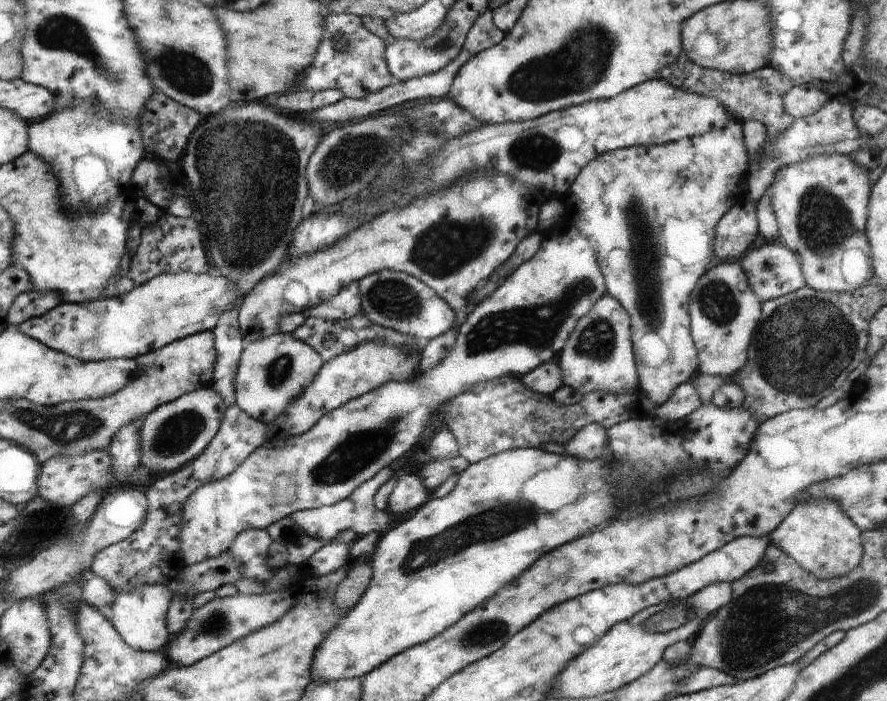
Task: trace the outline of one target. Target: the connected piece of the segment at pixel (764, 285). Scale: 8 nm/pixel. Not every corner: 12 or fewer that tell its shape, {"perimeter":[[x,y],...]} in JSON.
{"perimeter":[[761,240],[738,262],[762,302],[806,286],[796,254]]}

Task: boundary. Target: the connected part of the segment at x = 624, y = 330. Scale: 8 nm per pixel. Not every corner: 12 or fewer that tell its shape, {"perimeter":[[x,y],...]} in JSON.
{"perimeter":[[602,294],[559,353],[563,385],[632,394],[628,312]]}

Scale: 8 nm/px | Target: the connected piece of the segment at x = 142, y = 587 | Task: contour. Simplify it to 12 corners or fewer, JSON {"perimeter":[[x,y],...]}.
{"perimeter":[[169,585],[115,592],[111,623],[133,649],[165,651]]}

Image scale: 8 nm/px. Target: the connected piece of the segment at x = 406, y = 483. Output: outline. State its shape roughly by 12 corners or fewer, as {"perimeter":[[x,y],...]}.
{"perimeter":[[420,476],[400,477],[388,498],[391,514],[417,511],[428,501]]}

